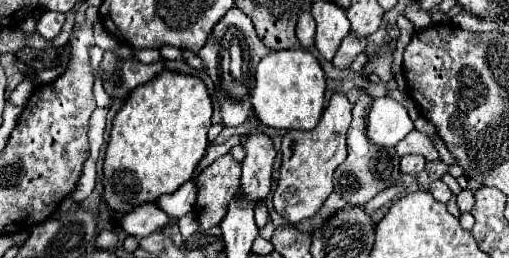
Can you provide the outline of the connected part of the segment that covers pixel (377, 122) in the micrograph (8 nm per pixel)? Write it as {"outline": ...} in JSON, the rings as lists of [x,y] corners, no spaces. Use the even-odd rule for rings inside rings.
{"outline":[[[376,98],[368,114],[366,130],[372,144],[396,146],[414,130],[414,124],[402,104],[392,98]]]}

